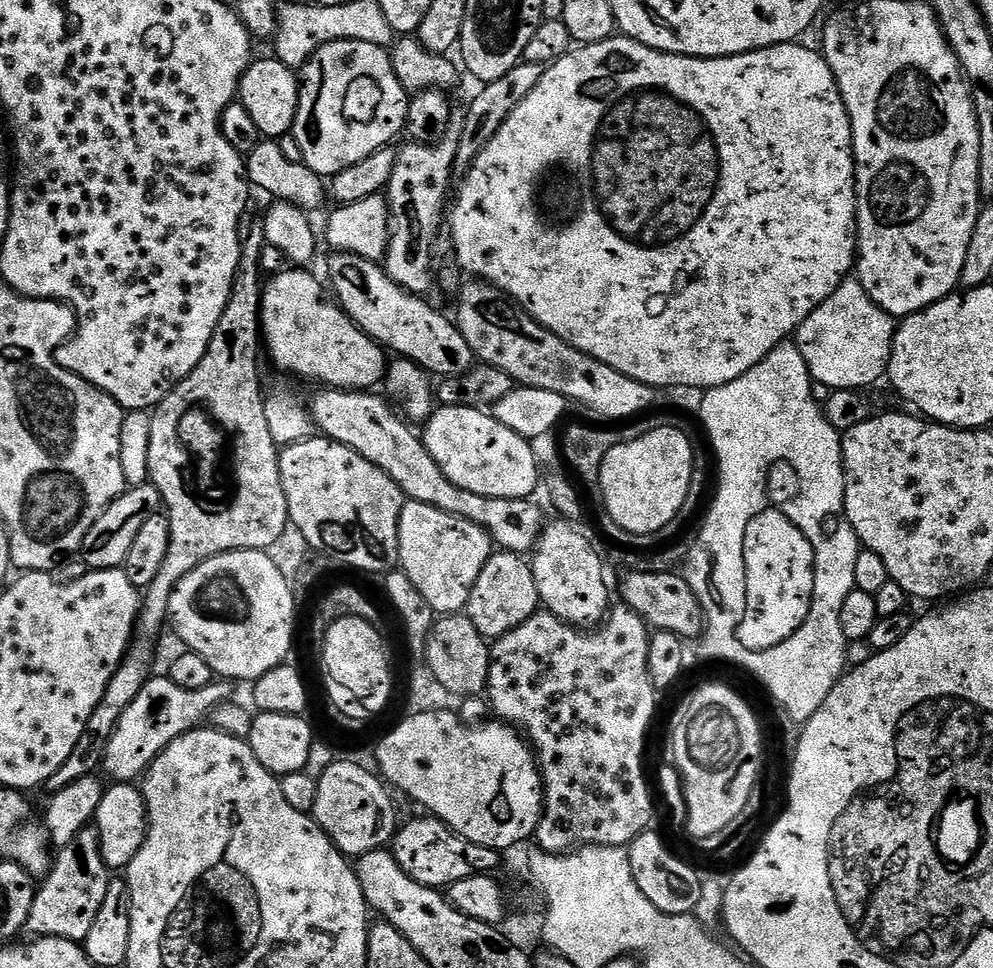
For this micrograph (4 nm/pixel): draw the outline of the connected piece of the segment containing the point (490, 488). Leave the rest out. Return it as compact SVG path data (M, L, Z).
M462 406L437 407L427 420L423 421L422 439L430 458L454 482L454 486L462 486L462 490L470 490L473 494L482 494L486 498L510 498L526 500L533 494L536 483L540 480L540 468L536 465L536 452L526 437L520 437L514 430L498 422L487 411L479 408L463 408Z

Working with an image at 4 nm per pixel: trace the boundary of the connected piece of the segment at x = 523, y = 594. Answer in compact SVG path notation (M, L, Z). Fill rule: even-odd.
M493 551L492 557L482 566L482 574L478 574L478 582L474 582L474 590L470 590L466 614L478 634L482 634L489 642L514 630L522 622L526 622L541 607L538 586L534 586L532 565L521 553Z

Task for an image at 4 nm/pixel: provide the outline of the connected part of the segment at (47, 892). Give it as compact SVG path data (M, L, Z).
M86 827L55 853L51 868L39 881L27 931L36 938L53 936L83 942L86 934L90 934L90 926L94 926L94 917L106 898L109 879L110 870L100 853L96 833L91 827Z

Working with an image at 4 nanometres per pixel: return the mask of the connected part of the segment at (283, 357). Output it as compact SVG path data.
M292 266L287 270L281 270L271 277L272 280L263 285L262 295L260 297L260 331L262 333L262 344L263 347L268 347L268 356L281 368L284 372L289 372L292 376L301 376L304 380L317 380L320 386L325 389L339 388L346 392L363 392L365 390L375 389L375 384L379 385L383 381L386 375L386 352L381 345L377 344L375 340L372 340L367 336L365 332L361 332L351 320L348 319L346 313L343 309L338 307L335 303L327 304L324 301L324 296L322 293L322 286L318 281L312 277L311 271L301 270L299 267Z

